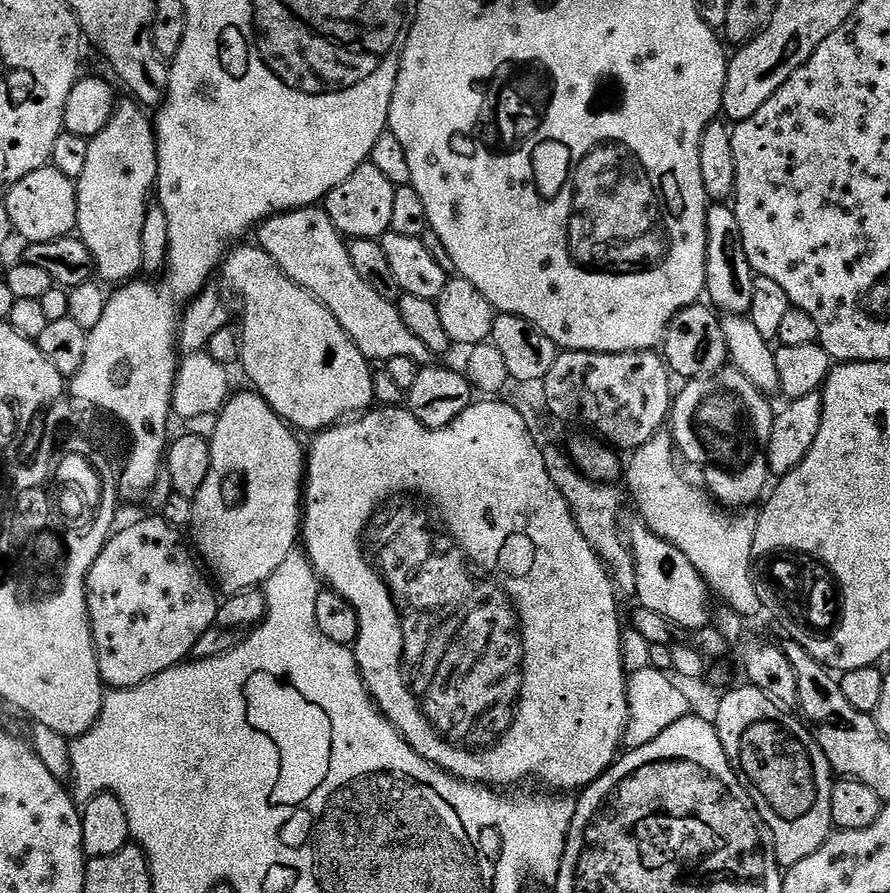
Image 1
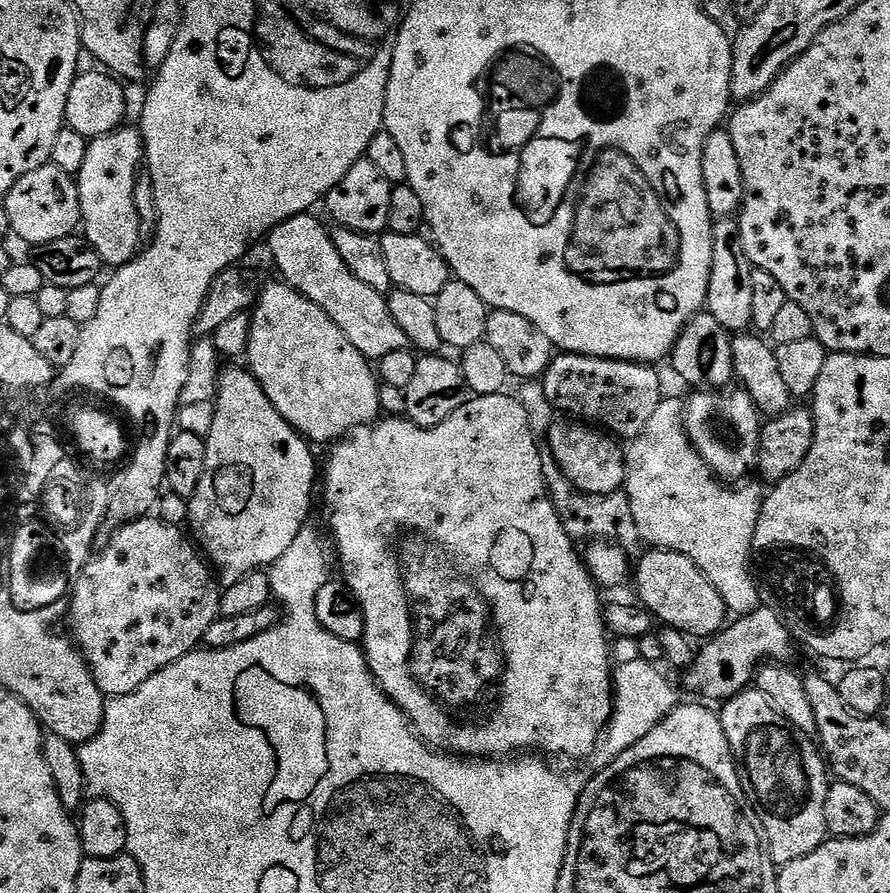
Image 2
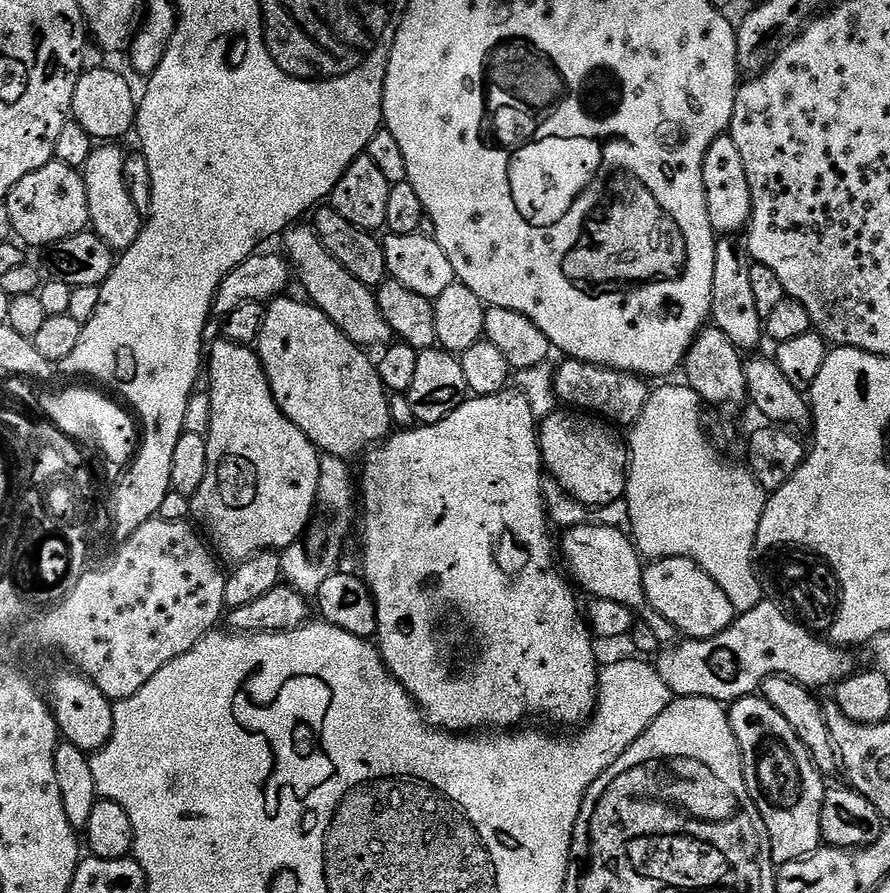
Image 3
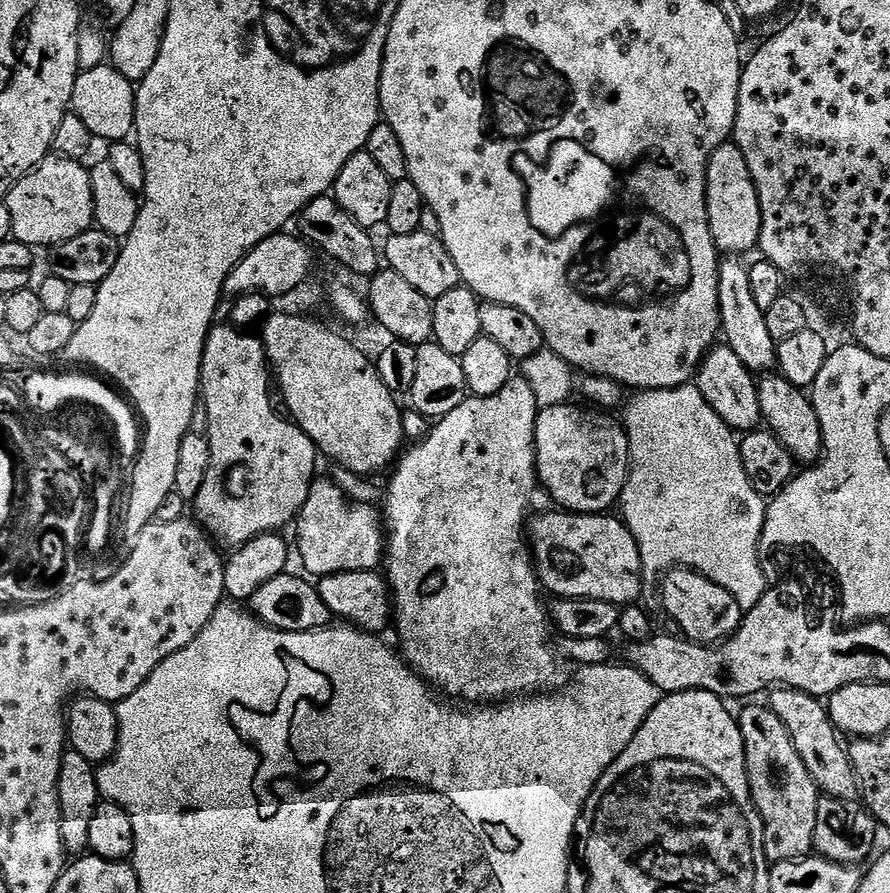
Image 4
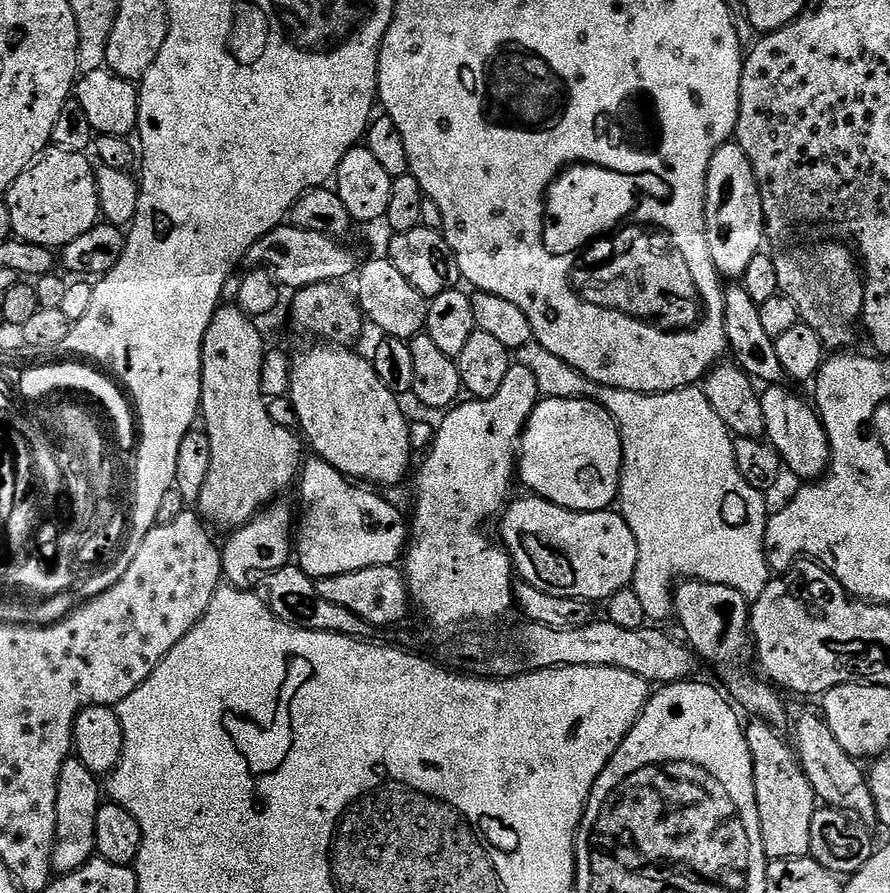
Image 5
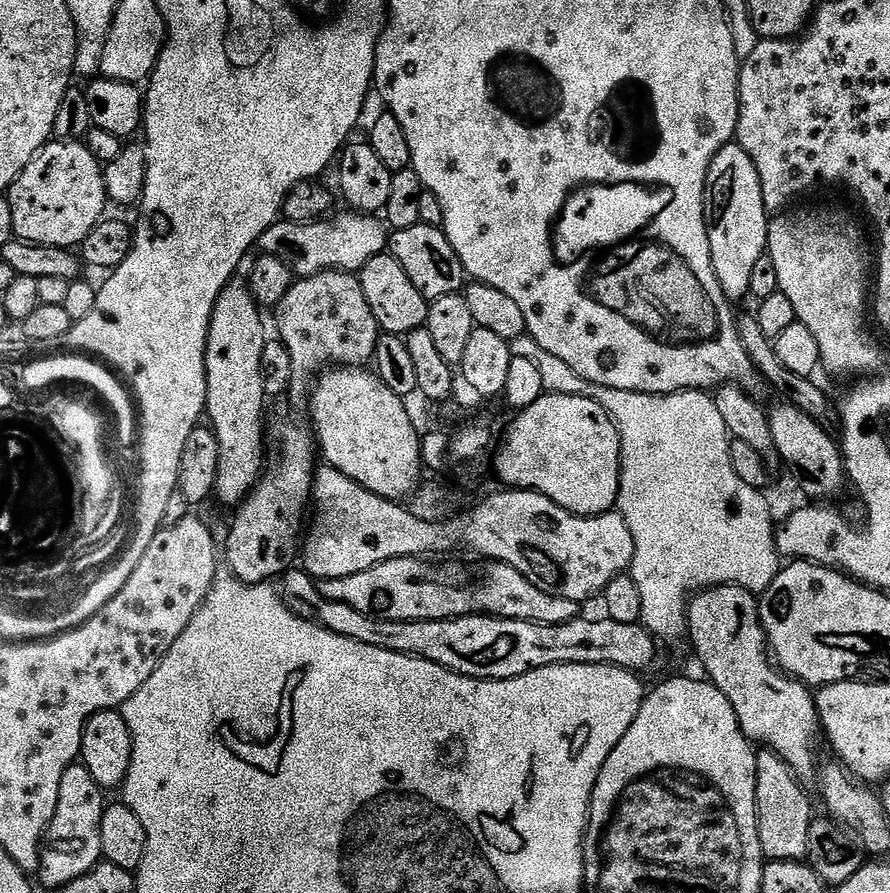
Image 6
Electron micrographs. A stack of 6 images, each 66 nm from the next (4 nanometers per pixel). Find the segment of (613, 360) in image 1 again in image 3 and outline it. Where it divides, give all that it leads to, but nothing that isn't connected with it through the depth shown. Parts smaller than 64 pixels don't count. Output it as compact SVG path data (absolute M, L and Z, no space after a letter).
M571 358L561 361L560 365L555 365L553 378L555 396L561 405L569 404L564 406L595 414L613 425L631 426L642 414L650 395L649 381L645 377L635 376L632 372L616 372L613 368L600 368L596 364L587 364Z

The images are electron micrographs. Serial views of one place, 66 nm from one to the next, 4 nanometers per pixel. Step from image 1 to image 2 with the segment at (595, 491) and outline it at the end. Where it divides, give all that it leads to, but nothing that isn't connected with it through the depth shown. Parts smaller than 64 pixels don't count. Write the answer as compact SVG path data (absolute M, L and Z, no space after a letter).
M546 440L539 443L539 458L542 463L542 476L547 484L548 496L554 504L559 520L573 540L577 542L611 541L618 543L627 554L631 563L637 564L644 556L646 546L638 533L638 526L632 514L629 496L624 490L609 495L590 495L579 491L565 476L560 468L550 443Z

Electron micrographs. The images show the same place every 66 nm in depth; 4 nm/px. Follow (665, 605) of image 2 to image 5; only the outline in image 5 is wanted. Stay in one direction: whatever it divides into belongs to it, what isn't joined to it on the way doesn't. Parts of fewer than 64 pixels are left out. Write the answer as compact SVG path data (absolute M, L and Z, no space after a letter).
M684 580L674 588L674 616L680 619L683 639L703 663L736 668L750 656L750 601L738 590L725 584Z

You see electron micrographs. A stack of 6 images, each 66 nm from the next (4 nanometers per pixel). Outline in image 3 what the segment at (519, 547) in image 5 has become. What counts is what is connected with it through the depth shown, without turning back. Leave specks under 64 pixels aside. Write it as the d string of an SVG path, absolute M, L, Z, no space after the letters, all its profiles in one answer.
M589 522L581 526L567 529L563 533L563 540L560 541L560 554L564 563L567 575L577 584L577 587L583 592L588 592L587 595L601 600L615 600L621 602L627 608L638 613L639 619L654 632L654 638L657 638L661 646L671 646L679 643L681 634L677 627L672 622L668 622L666 618L658 614L656 610L648 605L645 598L644 584L644 564L641 555L636 551L635 544L632 538L625 532L616 527L608 527L597 522Z

